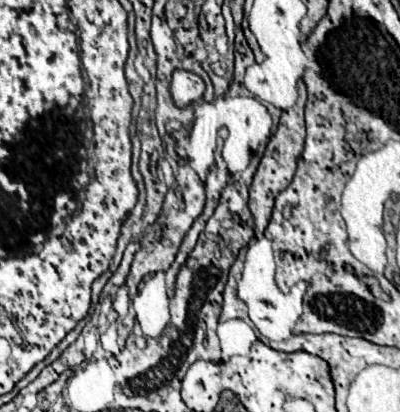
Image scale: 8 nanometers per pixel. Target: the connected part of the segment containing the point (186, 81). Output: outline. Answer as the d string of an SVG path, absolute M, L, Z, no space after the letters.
M175 70L169 90L171 90L175 106L183 108L183 106L189 106L189 104L193 104L193 102L203 98L205 82L197 74L193 74L193 72Z

